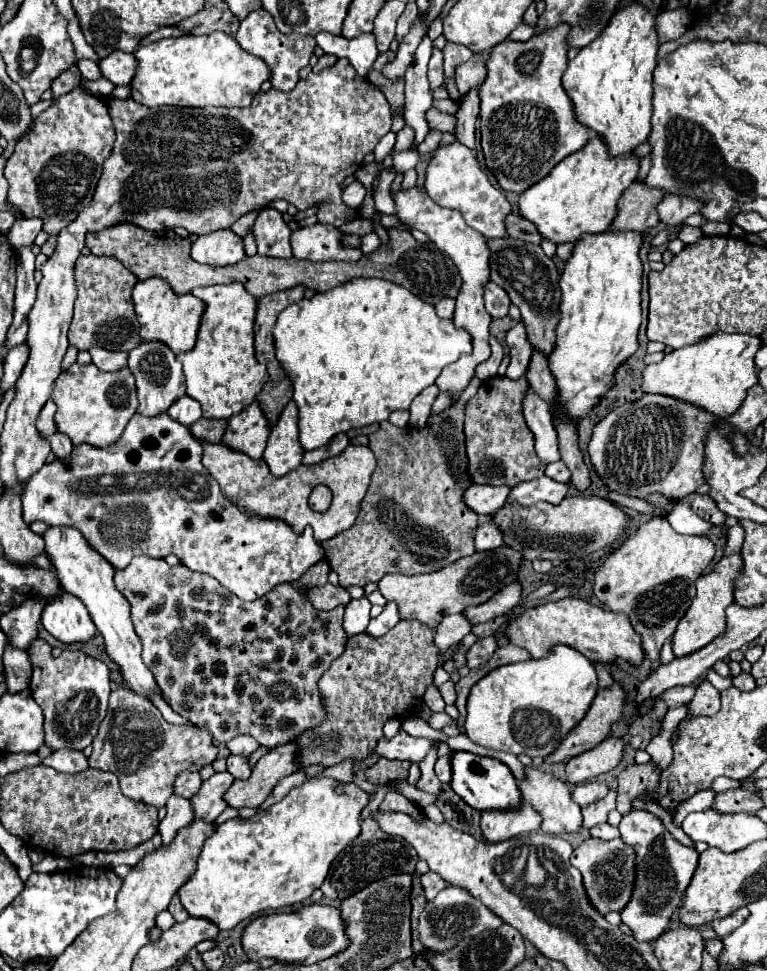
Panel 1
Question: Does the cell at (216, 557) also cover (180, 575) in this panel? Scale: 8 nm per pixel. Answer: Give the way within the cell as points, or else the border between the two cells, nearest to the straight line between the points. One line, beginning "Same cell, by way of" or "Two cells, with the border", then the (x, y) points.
Two cells, with the border (182, 564), (190, 567), (193, 571), (206, 573), (214, 577), (228, 592), (235, 594), (242, 602), (248, 602)

